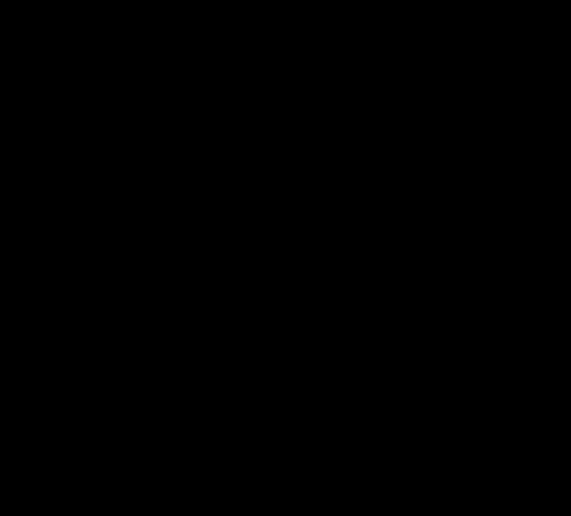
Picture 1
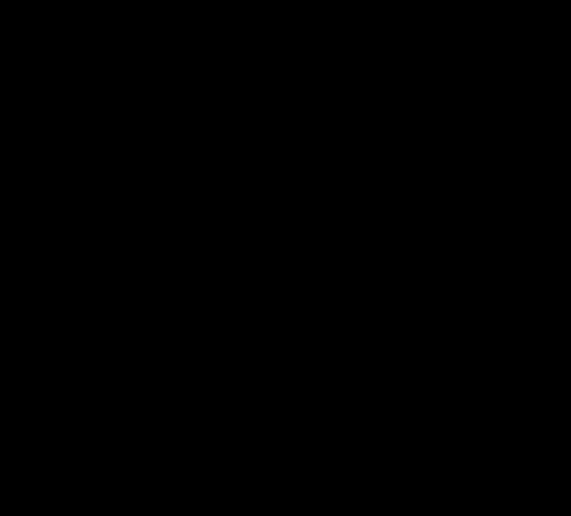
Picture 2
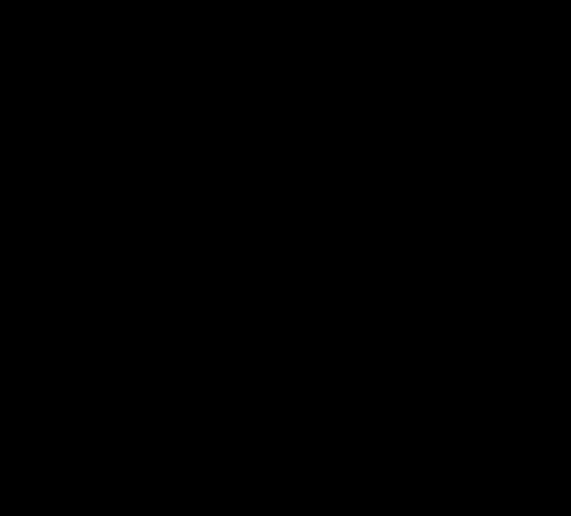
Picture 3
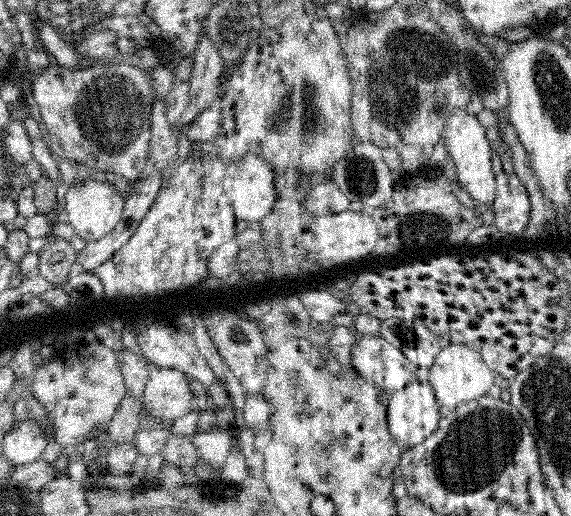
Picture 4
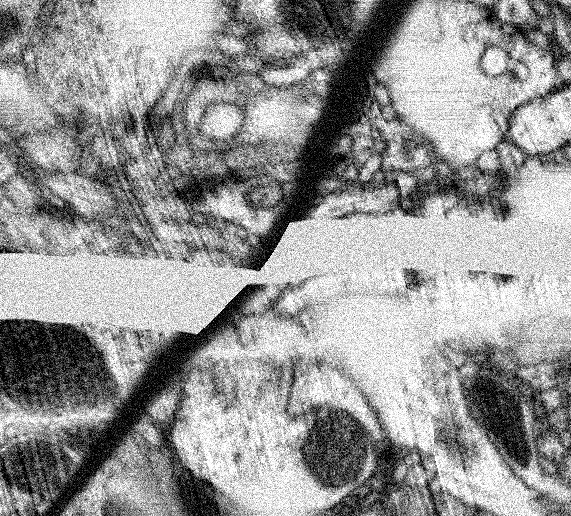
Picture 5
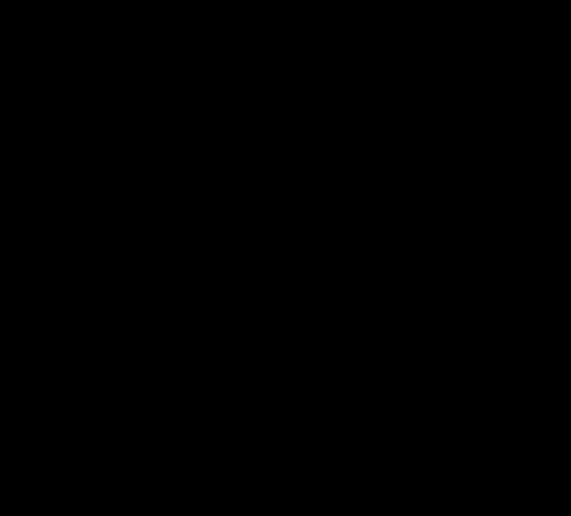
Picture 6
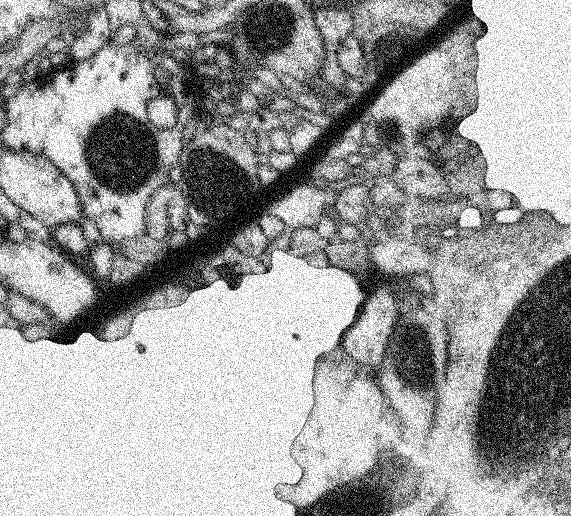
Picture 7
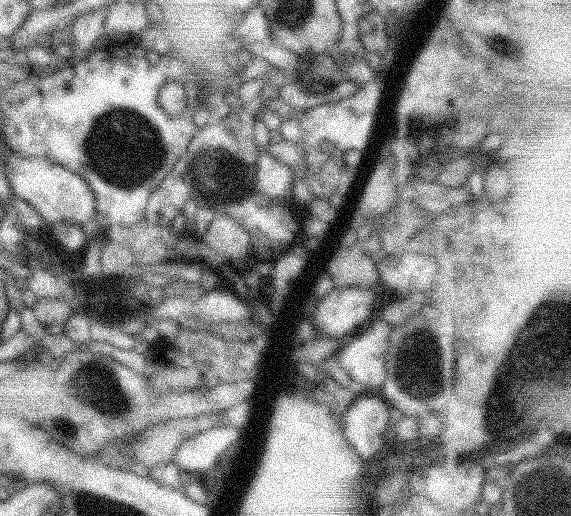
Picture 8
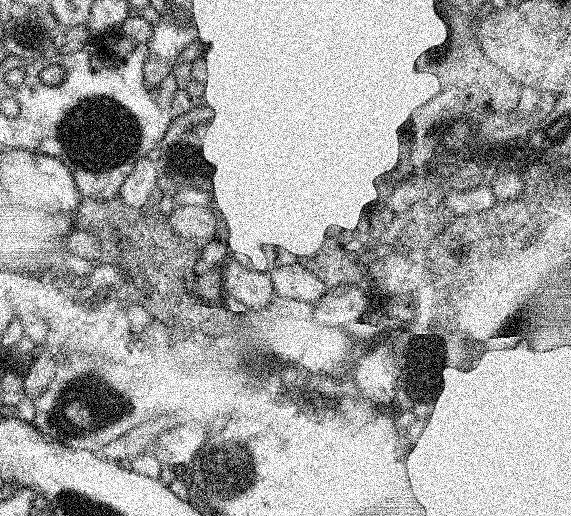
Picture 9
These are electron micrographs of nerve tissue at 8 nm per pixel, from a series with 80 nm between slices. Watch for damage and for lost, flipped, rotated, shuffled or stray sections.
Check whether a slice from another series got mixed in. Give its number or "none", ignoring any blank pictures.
4

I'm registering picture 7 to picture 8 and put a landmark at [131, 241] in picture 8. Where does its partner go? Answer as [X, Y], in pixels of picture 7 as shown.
[139, 257]

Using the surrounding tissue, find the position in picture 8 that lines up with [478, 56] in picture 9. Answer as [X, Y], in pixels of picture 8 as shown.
[459, 50]

